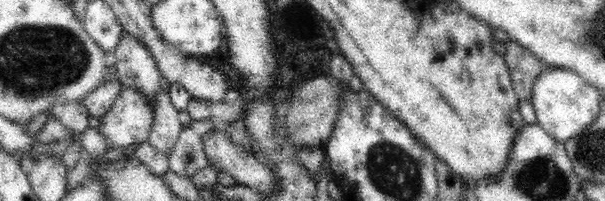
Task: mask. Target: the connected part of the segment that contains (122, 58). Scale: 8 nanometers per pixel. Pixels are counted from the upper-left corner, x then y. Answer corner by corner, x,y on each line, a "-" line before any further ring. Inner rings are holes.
122,31
121,40
114,49
116,56
117,78
122,85
142,91
156,108
157,94
160,89
161,74
152,53
142,41
134,40
130,33

